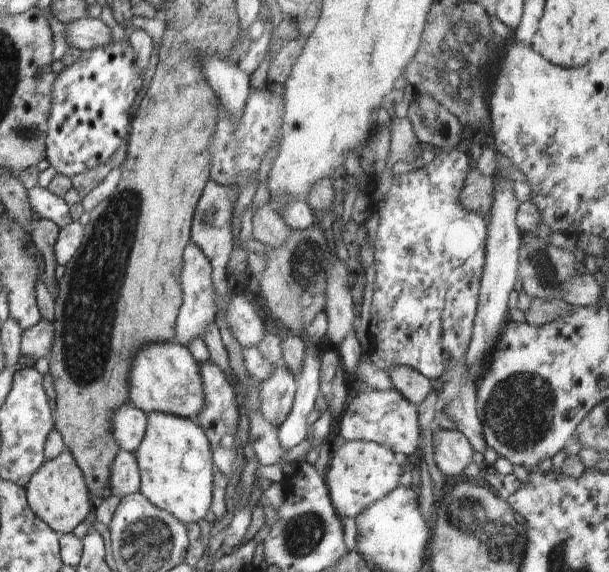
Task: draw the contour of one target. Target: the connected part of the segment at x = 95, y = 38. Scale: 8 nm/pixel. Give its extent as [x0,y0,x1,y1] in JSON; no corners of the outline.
[65,16,113,51]

